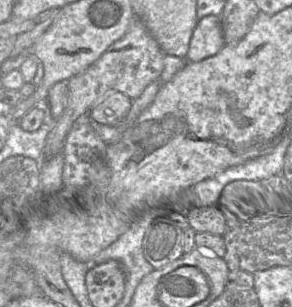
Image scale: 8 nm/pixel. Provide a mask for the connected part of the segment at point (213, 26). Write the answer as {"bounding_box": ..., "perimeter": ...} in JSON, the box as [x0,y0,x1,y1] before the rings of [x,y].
{"bounding_box":[185,16,225,62],"perimeter":[[[204,16],[193,30],[185,58],[188,62],[201,61],[217,54],[225,45],[220,17]]]}

